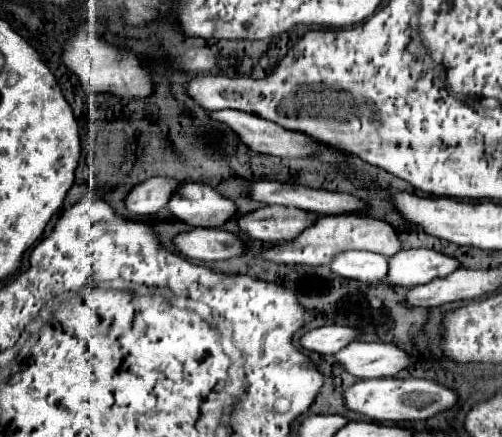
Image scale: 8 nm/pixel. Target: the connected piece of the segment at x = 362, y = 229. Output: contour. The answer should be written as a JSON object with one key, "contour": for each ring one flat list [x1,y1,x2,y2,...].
{"contour":[[327,215,327,217,319,217,313,227,305,229,291,243,279,243,277,247,271,247,261,255,269,261,277,261,285,265,299,265,299,263,301,265,329,265,339,253,345,253,351,249,373,251,385,257,393,257,395,253,403,249,403,245,399,241,399,233,387,221,361,217,361,215]]}

